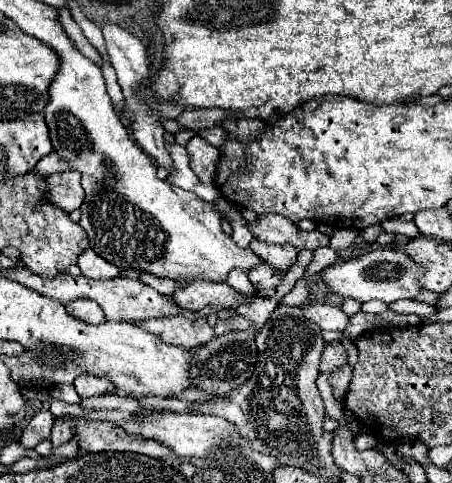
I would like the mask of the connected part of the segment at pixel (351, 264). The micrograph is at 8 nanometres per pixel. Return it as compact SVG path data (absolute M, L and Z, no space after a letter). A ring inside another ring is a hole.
M378 248L378 250L368 250L360 252L354 258L344 260L342 264L330 264L326 266L320 274L318 280L330 288L330 292L342 296L342 298L354 298L358 302L368 302L368 300L382 300L386 304L402 300L402 298L414 298L422 288L418 284L418 278L424 274L424 268L414 264L406 254L388 250L388 248Z

